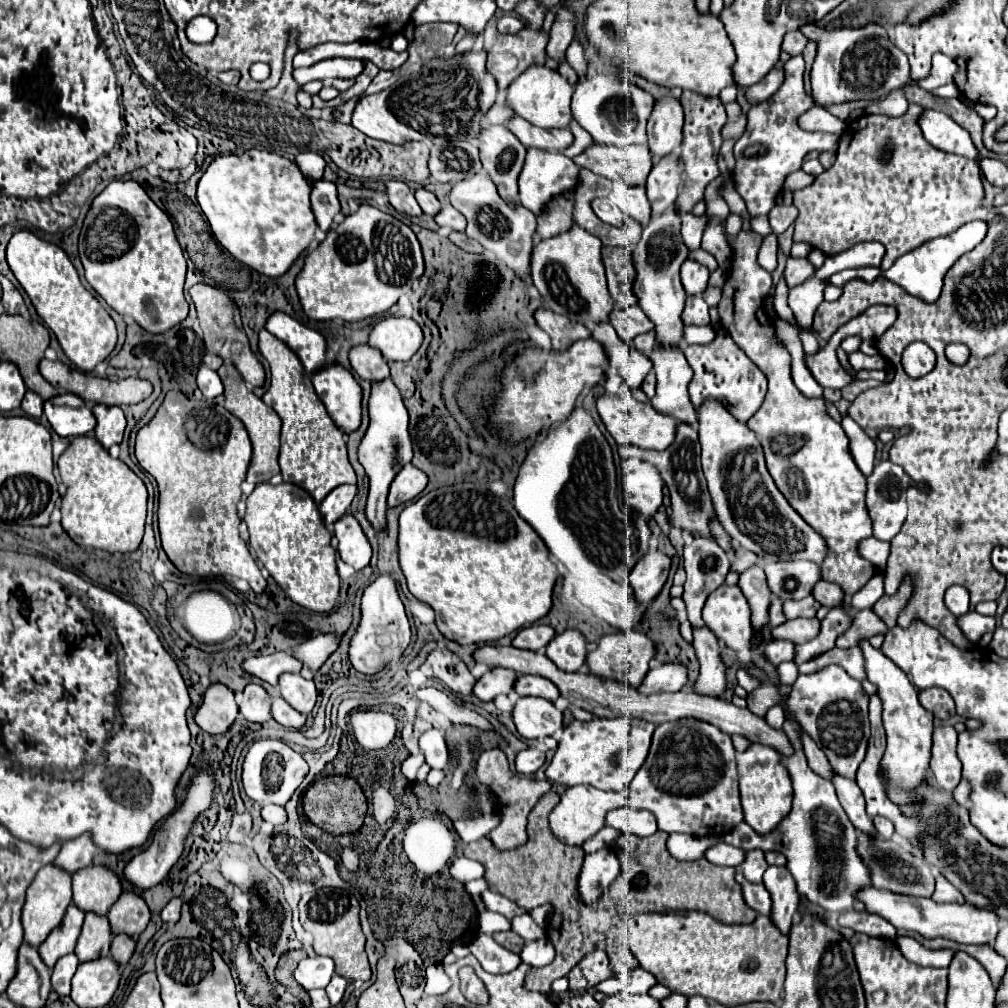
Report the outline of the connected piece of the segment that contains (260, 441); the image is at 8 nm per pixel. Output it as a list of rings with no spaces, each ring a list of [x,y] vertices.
[[[227,360],[219,370],[217,370],[223,386],[225,386],[225,408],[235,414],[243,424],[245,430],[249,432],[251,444],[253,444],[253,458],[247,470],[247,482],[253,484],[261,484],[261,482],[269,482],[271,476],[279,474],[279,464],[277,464],[277,456],[279,456],[279,432],[281,432],[281,418],[273,412],[273,408],[269,408],[267,404],[261,402],[261,398],[257,398],[247,384],[241,380],[237,368]]]

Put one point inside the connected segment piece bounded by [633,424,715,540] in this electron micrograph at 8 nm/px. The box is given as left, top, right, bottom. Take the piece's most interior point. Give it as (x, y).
(692, 510)

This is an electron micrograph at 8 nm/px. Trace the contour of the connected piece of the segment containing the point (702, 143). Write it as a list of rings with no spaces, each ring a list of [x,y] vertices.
[[[683,92],[681,106],[685,110],[683,144],[681,144],[681,156],[683,156],[683,166],[685,166],[685,184],[683,184],[683,192],[679,194],[673,208],[679,214],[687,214],[693,210],[693,206],[697,202],[703,200],[705,186],[719,176],[717,154],[719,154],[719,148],[723,142],[721,128],[727,122],[727,114],[725,114],[725,106],[721,100],[707,100],[705,96],[699,96],[697,92]]]

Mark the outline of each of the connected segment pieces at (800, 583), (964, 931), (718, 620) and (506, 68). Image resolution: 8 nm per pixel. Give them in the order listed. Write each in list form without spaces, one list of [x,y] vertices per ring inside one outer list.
[[[809,560],[769,562],[765,564],[765,574],[771,592],[791,600],[809,596],[813,592],[813,586],[821,580],[821,568]]]
[[[873,886],[861,888],[855,892],[855,898],[865,904],[867,912],[885,918],[897,930],[913,930],[925,938],[941,936],[959,944],[993,944],[999,932],[999,918],[995,912],[987,912],[985,908],[975,908],[971,904],[937,904],[931,898],[893,894],[887,890],[877,890]]]
[[[719,586],[705,602],[703,620],[735,652],[751,648],[751,610],[737,586]]]
[[[492,18],[483,32],[484,49],[487,52],[487,70],[493,74],[493,78],[497,80],[499,90],[507,90],[509,84],[521,76],[529,66],[539,66],[545,64],[545,46],[547,46],[547,34],[543,30],[535,32],[529,26],[525,26],[521,32],[517,34],[500,34],[496,28],[496,18]]]

